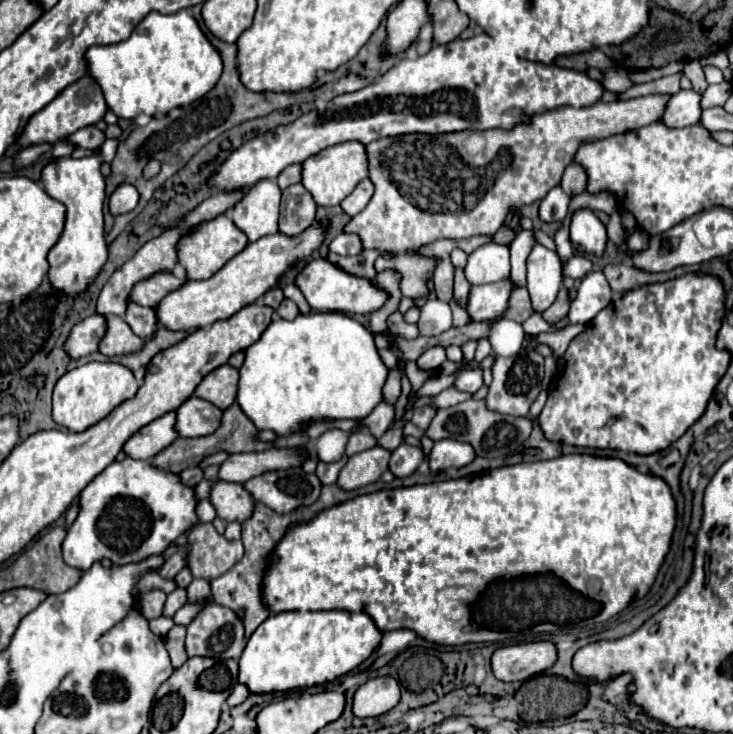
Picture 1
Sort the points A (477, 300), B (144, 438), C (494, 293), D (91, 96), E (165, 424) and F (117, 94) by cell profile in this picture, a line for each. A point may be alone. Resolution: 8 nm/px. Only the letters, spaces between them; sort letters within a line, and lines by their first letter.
A C
B E
D
F

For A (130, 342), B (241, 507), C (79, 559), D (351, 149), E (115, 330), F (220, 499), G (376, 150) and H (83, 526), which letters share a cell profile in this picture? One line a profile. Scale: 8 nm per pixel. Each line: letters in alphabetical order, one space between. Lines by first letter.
A E
B F
C H
D
G

